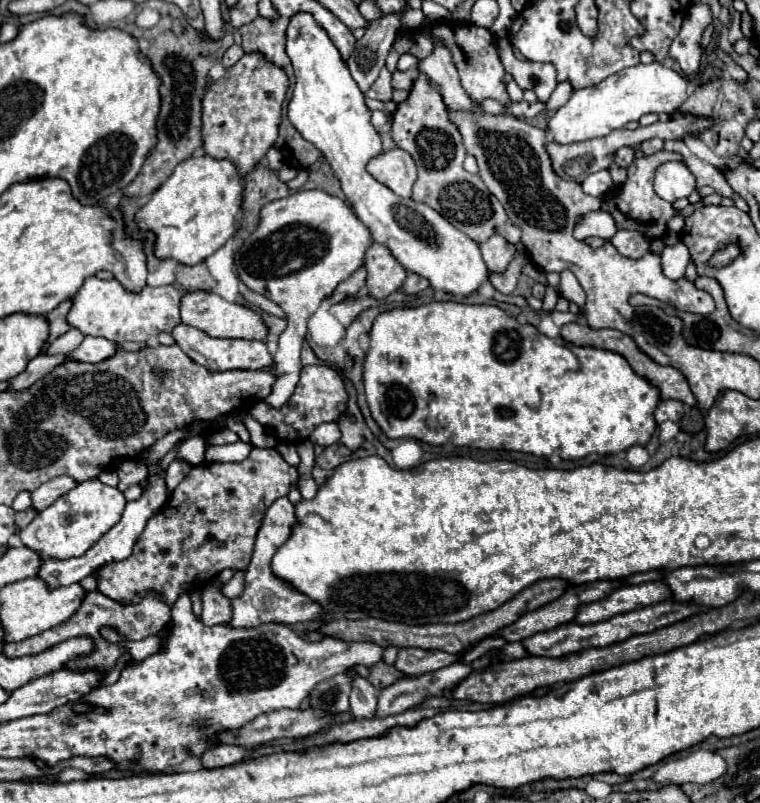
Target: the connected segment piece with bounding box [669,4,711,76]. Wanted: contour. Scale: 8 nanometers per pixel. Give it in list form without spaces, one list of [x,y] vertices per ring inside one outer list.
[[[703,4],[689,6],[681,32],[677,34],[677,38],[669,48],[669,58],[679,62],[685,76],[693,76],[699,70],[701,54],[703,54],[701,38],[703,38],[703,30],[709,24],[711,24],[709,6],[703,6]]]

